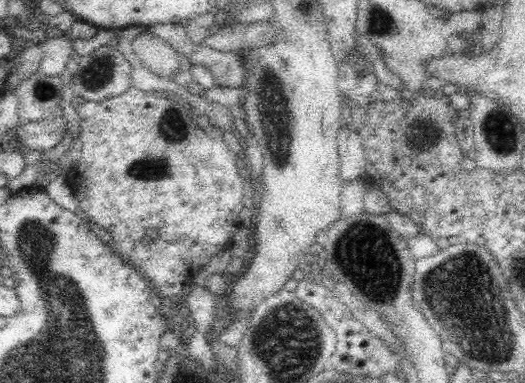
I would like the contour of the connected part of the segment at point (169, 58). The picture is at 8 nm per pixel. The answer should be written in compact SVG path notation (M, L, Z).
M142 33L131 42L135 56L153 74L172 78L177 71L177 54L174 48L161 38L150 33Z

